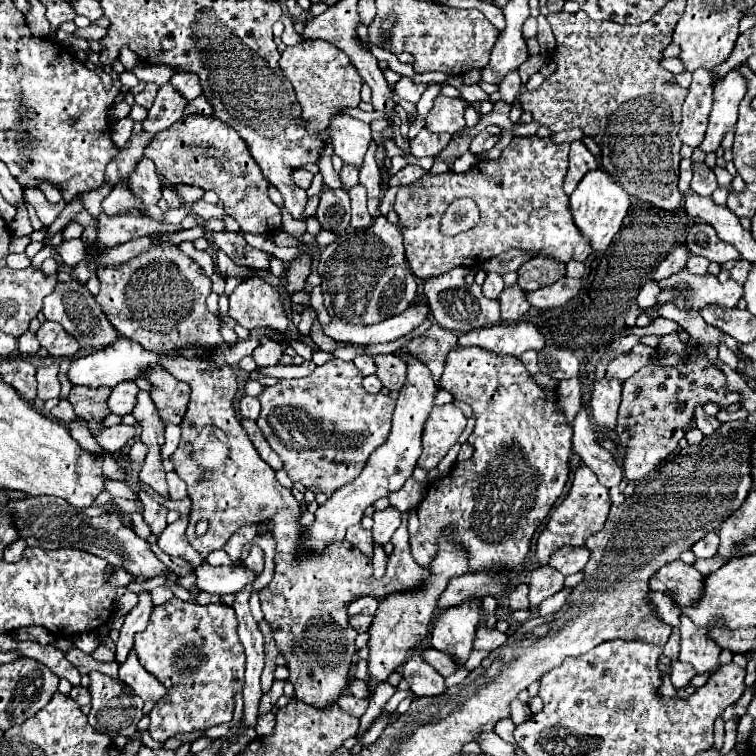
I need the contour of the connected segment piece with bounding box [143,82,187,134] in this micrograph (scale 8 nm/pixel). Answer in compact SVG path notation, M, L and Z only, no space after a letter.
M169 82L163 84L143 122L143 130L149 134L159 134L167 130L171 124L183 118L183 106L187 106L187 100L175 90L175 86L171 86Z

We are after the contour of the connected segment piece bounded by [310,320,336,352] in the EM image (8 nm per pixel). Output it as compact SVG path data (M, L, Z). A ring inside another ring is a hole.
M315 320L310 330L310 337L318 348L326 352L332 352L336 348L336 342L323 334L321 330L321 324L318 320Z

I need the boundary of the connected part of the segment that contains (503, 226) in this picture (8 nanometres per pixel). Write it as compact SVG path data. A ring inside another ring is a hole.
M515 136L501 152L499 160L481 160L469 172L425 174L419 186L403 202L403 188L397 192L393 210L399 214L403 230L405 258L417 278L439 276L457 266L477 268L487 258L499 256L511 248L531 250L535 256L551 256L561 262L585 262L593 252L591 244L579 234L571 218L569 198L561 190L567 174L569 144L553 144L551 138ZM459 196L469 196L481 210L481 224L447 238L439 232L443 210Z

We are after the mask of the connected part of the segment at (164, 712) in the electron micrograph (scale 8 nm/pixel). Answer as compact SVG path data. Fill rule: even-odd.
M179 598L165 602L163 606L155 606L149 618L149 624L143 632L135 636L135 652L141 666L153 674L169 694L169 702L159 702L151 710L151 728L149 734L155 742L167 742L171 736L207 730L233 720L233 696L244 686L245 654L244 648L237 638L237 618L235 610L225 604L187 604Z

